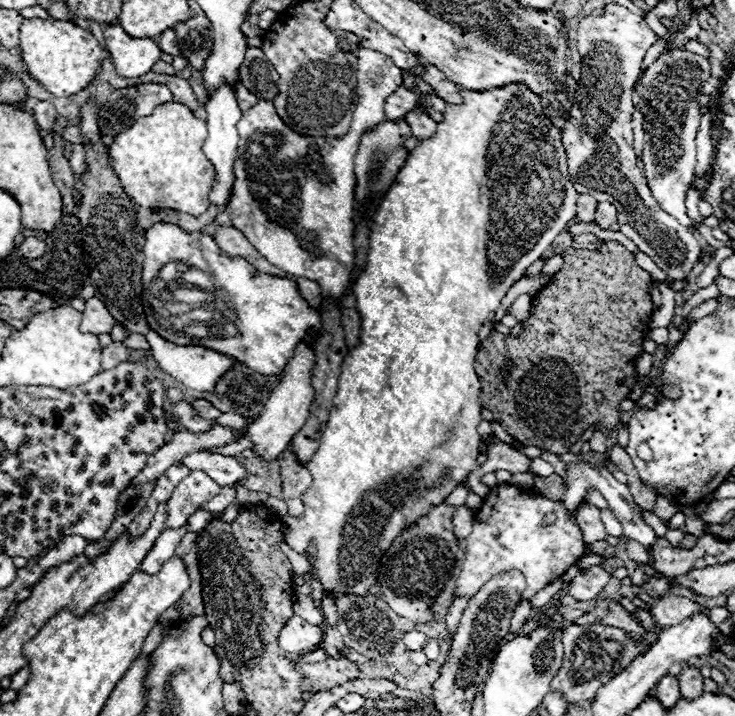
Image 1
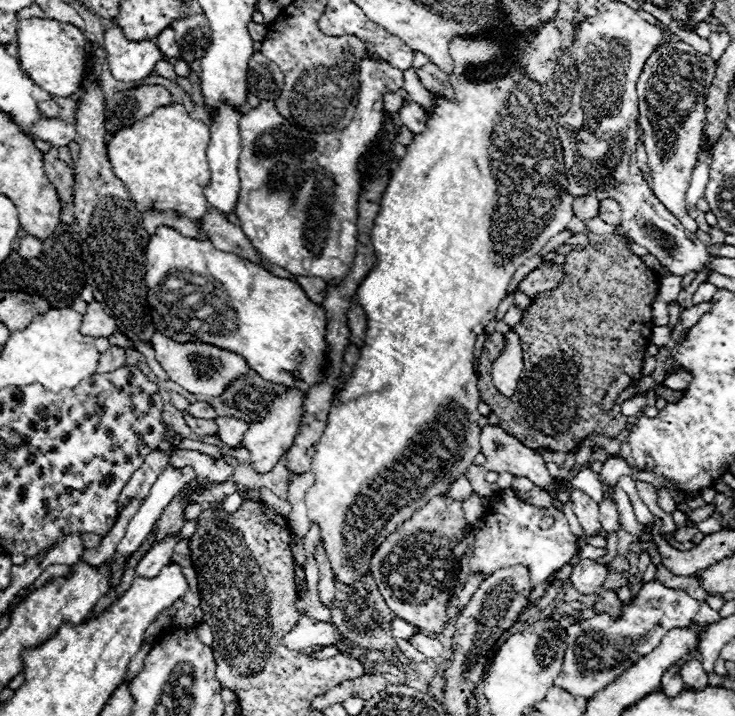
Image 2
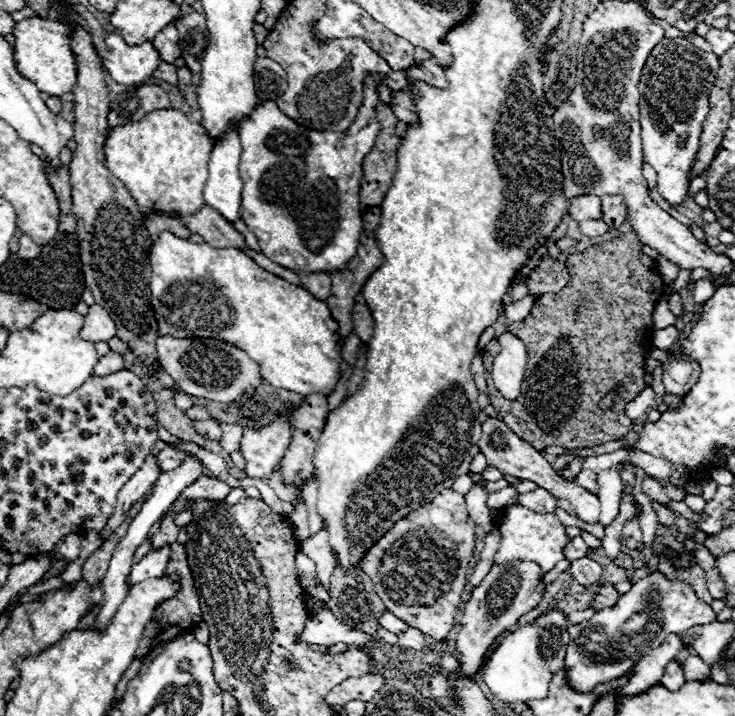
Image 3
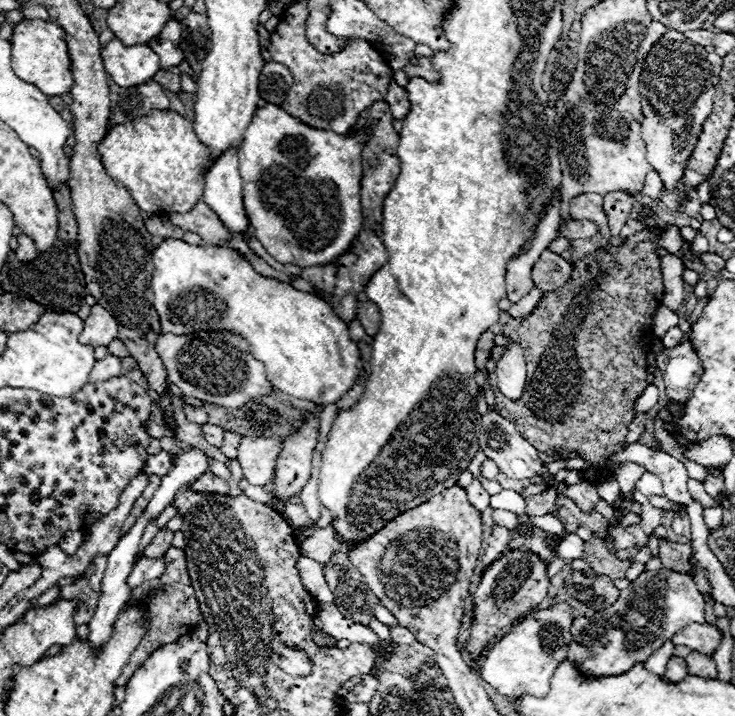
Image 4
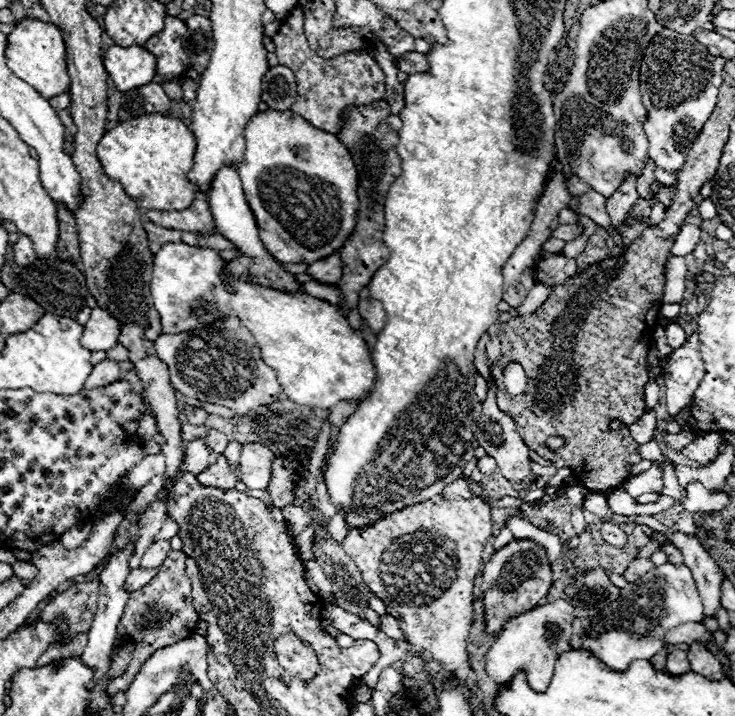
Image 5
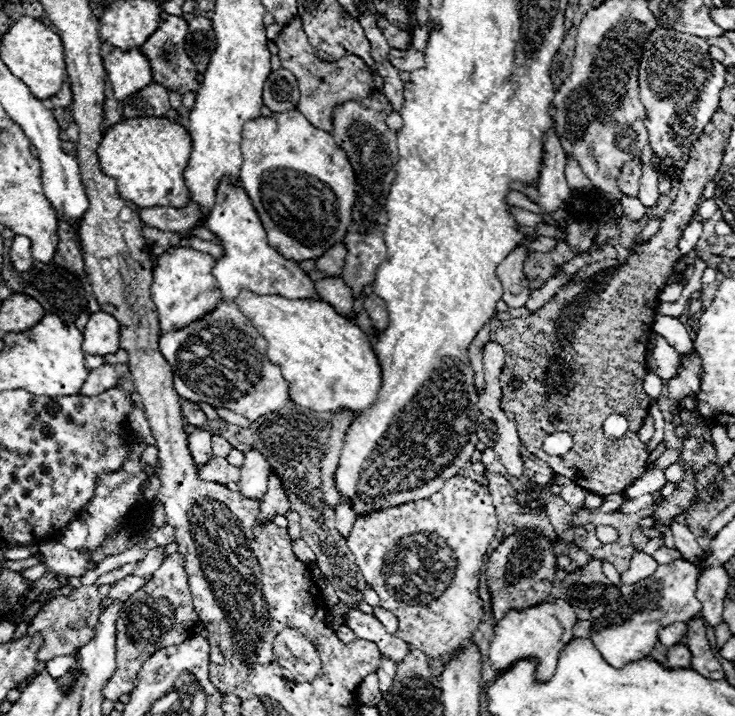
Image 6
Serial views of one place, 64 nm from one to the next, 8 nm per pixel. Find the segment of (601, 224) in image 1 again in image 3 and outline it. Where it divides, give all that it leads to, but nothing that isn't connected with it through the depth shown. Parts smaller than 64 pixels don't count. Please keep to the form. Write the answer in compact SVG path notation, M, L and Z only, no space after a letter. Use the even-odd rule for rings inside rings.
M602 196L602 220L612 228L618 230L626 220L626 204L622 196Z

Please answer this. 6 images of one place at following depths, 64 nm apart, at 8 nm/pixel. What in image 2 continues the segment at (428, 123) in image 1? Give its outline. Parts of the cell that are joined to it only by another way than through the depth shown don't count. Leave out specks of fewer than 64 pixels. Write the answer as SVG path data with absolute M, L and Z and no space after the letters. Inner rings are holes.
M408 100L408 102L402 106L398 118L400 118L400 122L402 122L412 134L422 134L422 132L426 130L426 114L424 114L424 110L422 110L416 102L412 102L412 100Z

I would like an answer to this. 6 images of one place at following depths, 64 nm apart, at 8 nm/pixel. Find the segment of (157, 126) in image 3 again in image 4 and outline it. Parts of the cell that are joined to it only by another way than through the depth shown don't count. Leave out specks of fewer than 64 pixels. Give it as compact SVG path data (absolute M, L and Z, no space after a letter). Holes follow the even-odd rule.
M172 110L150 112L148 116L138 118L134 122L114 126L106 134L98 150L102 156L102 164L108 170L108 176L122 182L122 186L126 186L126 190L132 194L138 208L144 212L150 212L150 214L152 212L188 212L198 204L198 200L202 200L210 150L194 134L194 124Z

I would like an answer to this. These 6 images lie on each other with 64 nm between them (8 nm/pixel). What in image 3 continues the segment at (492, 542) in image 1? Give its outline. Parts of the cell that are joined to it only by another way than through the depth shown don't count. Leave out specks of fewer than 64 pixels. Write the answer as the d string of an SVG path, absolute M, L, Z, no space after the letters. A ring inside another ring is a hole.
M506 506L502 510L502 518L496 524L498 532L500 532L500 546L498 552L494 554L492 566L500 564L500 562L518 562L518 560L526 560L526 562L538 562L540 566L540 574L544 576L546 572L550 572L560 560L564 560L564 548L570 542L570 536L566 534L566 526L556 518L554 512L532 512L524 506Z

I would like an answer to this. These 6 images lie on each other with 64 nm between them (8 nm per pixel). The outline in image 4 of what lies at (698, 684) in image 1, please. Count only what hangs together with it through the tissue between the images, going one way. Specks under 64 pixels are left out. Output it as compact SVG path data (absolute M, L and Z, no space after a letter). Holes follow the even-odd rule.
M690 652L686 656L686 666L688 666L688 674L690 676L700 676L700 678L716 678L716 664L712 658L698 654L698 652Z

